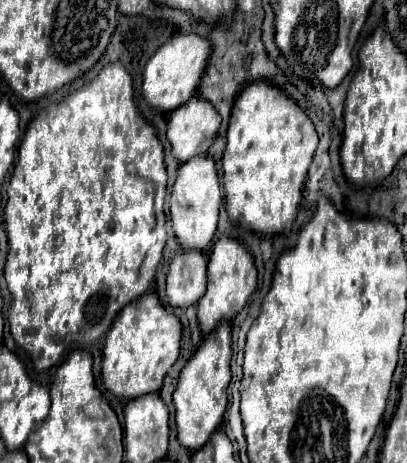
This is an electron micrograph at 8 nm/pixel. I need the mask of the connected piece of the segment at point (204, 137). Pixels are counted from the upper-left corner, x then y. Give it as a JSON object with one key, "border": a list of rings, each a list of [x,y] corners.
{"border":[[[192,96],[168,116],[168,142],[178,162],[206,154],[220,130],[220,114],[208,100]]]}

